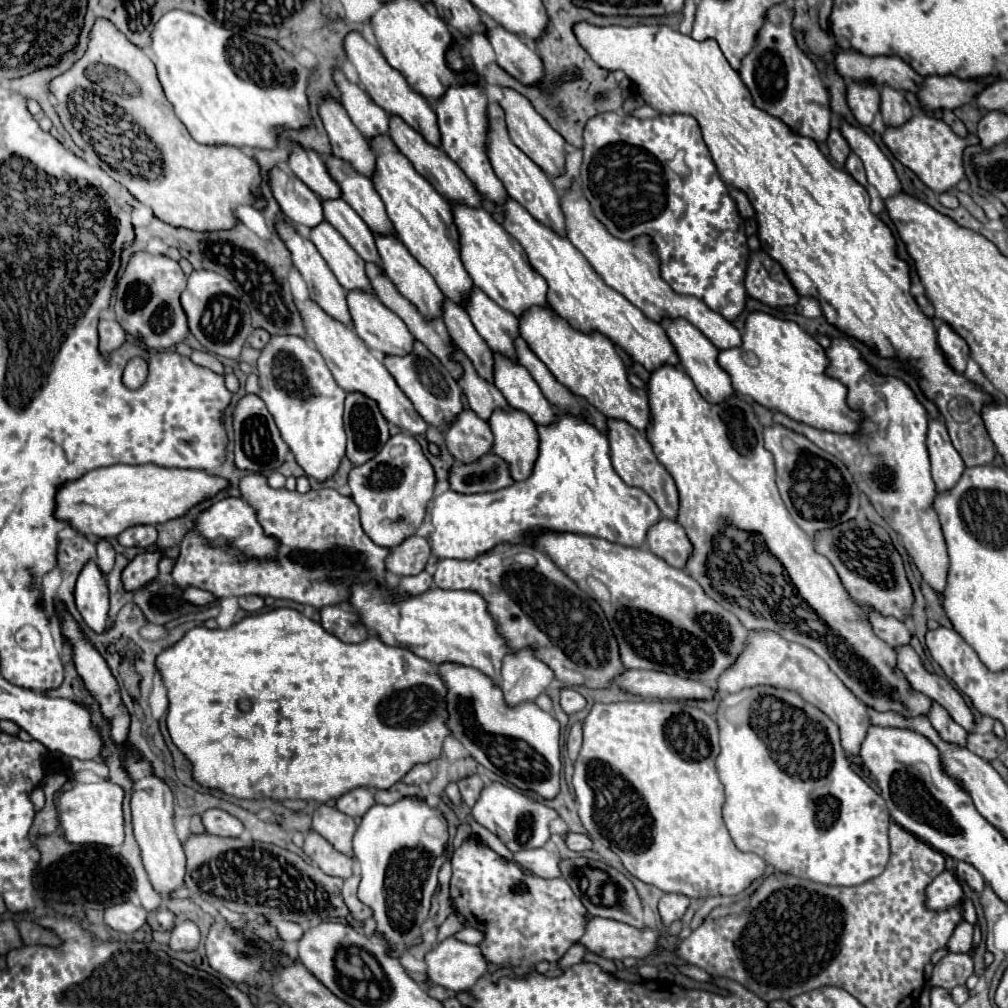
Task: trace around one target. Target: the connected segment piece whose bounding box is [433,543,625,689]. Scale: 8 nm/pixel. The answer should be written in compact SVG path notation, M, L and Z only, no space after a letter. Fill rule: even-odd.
M499 543L475 559L441 559L433 581L441 589L467 589L479 593L505 645L511 649L535 647L537 657L555 669L555 677L563 685L607 687L625 667L619 661L619 647L603 609L593 597L581 589L577 591L577 585L537 547L529 551L535 557L535 567L525 567L521 563L507 567L511 553L527 551L529 547L523 545Z

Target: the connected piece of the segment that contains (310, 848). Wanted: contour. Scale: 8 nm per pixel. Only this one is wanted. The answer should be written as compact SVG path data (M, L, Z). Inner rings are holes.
M309 831L305 835L303 851L323 873L331 877L347 879L353 875L353 859L335 851L335 847L315 831Z

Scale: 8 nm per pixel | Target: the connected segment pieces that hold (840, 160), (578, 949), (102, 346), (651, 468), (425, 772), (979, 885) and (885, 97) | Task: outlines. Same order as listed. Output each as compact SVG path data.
M839 129L829 131L827 147L829 147L829 155L831 155L831 159L833 159L837 165L843 165L845 159L847 159L847 155L849 155L849 151L851 151L849 145L847 145L847 141L841 137Z
M575 943L575 945L573 945L573 947L571 947L563 957L561 957L559 967L561 967L561 969L567 969L567 967L571 967L571 965L575 965L575 963L581 963L583 957L585 957L585 953L587 953L585 945Z
M99 321L99 353L109 357L113 349L125 343L125 331L117 321Z
M607 419L607 435L609 435L613 467L623 477L623 481L627 485L641 487L657 503L663 517L675 519L675 509L679 509L679 495L675 489L675 481L671 481L671 475L667 473L667 469L663 469L663 465L657 461L647 437L621 419Z
M419 763L419 765L415 765L415 767L403 777L403 781L419 785L419 783L423 783L423 781L431 781L431 777L433 777L431 765L429 765L429 763Z
M957 861L957 869L955 869L955 873L957 873L957 877L965 879L965 881L967 881L967 885L969 885L969 887L973 887L977 893L981 893L981 891L983 891L985 881L983 881L981 873L979 873L971 863Z
M889 85L881 87L881 113L885 125L903 125L913 117L913 107L907 103L905 95Z

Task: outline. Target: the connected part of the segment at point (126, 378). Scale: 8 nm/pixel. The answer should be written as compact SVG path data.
M135 357L127 363L125 367L125 373L123 373L123 383L129 387L129 389L137 389L145 383L147 379L147 363L145 359L141 357Z

